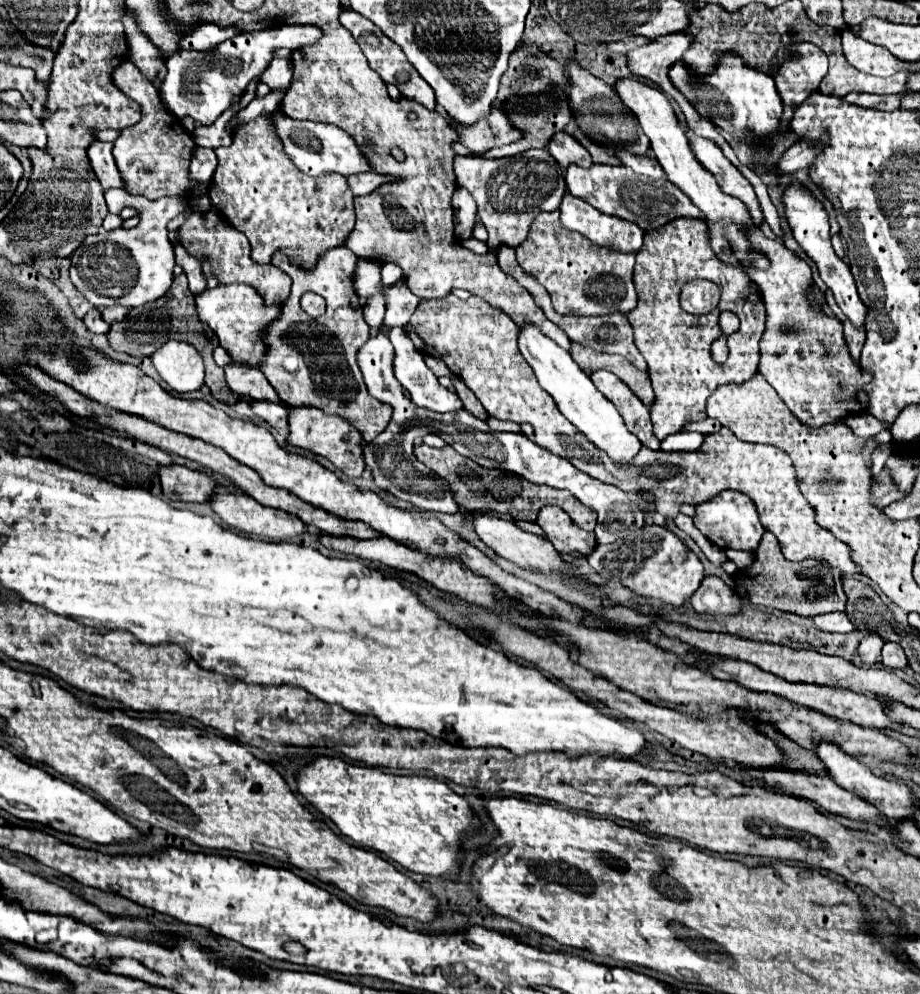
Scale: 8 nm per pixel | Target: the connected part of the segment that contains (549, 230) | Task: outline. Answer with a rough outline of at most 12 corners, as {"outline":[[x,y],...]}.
{"outline":[[534,218],[518,262],[558,314],[628,314],[634,254]]}

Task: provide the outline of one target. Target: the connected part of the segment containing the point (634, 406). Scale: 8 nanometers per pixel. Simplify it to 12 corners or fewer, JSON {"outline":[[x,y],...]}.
{"outline":[[616,374],[590,380],[616,406],[626,428],[650,450],[660,450],[648,408]]}

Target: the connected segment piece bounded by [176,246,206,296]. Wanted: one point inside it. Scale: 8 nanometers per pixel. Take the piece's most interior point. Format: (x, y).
(191, 266)

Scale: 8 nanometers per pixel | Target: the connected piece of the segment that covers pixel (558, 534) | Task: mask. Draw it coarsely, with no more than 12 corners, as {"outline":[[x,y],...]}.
{"outline":[[558,506],[538,512],[538,526],[560,554],[594,550],[594,532]]}

